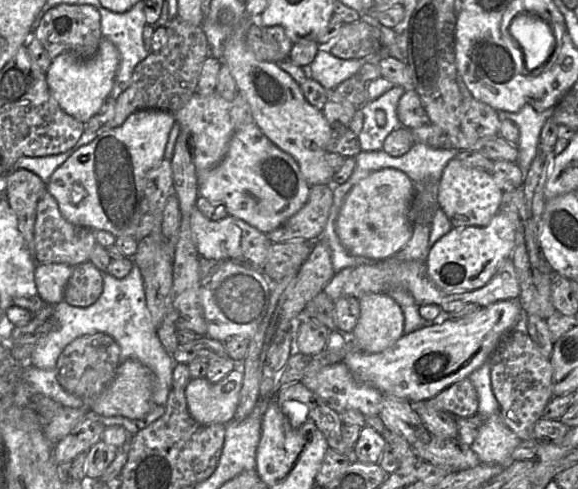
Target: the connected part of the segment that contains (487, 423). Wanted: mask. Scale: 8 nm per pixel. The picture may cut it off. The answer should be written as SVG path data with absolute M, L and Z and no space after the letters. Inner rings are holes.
M484 363L472 372L469 378L478 394L478 413L484 418L484 422L478 428L477 436L470 449L478 456L480 462L485 464L499 464L505 467L509 466L513 462L512 453L521 442L521 439L502 420L500 405L492 389L489 363Z

